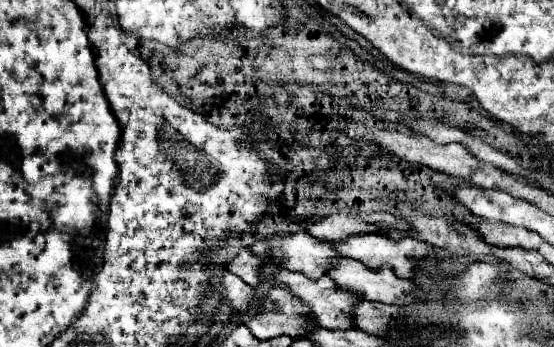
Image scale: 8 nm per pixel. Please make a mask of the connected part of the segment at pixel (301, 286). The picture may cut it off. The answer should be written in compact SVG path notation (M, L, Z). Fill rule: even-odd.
M276 270L272 276L270 276L278 286L282 288L288 288L300 302L304 302L304 306L310 308L308 312L308 320L314 322L316 326L320 328L328 328L328 330L344 330L344 328L352 328L352 306L356 304L356 300L360 296L348 292L348 290L340 290L338 286L334 286L334 282L328 278L328 276L322 276L318 280L312 280L300 272L292 272L292 270Z

